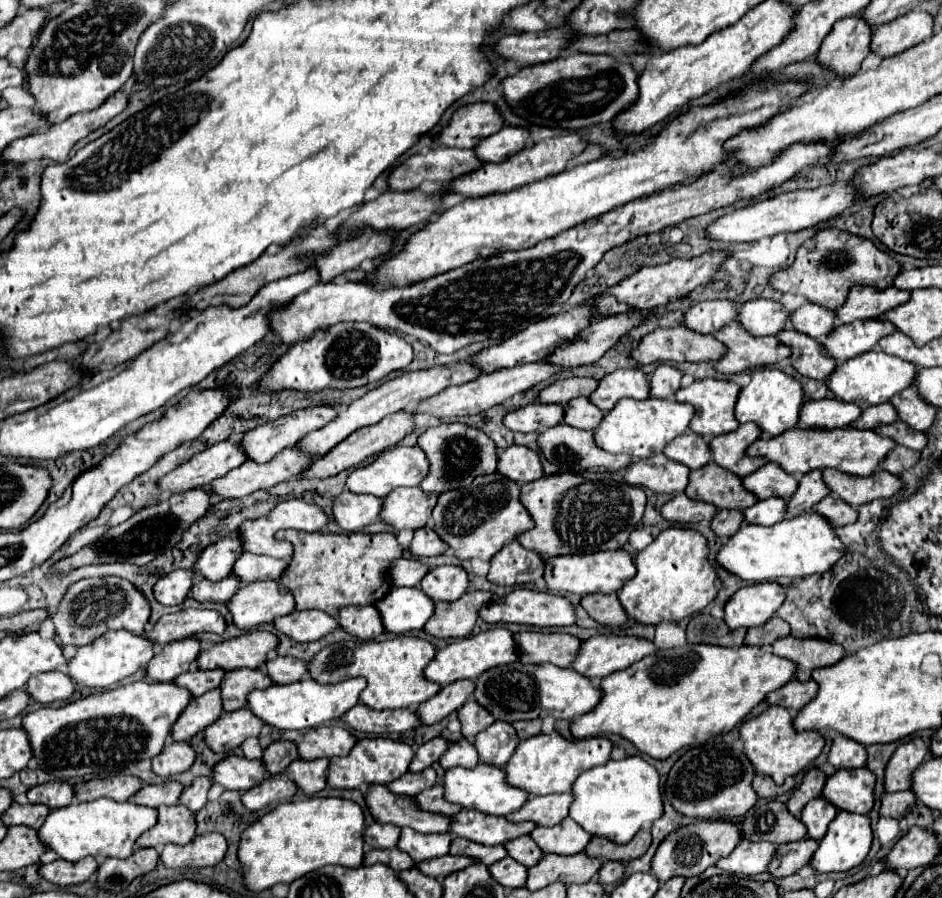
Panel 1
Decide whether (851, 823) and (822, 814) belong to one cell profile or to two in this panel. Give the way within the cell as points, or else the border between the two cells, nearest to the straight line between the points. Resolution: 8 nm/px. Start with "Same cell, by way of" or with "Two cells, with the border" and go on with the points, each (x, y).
Two cells, with the border (818, 841), (824, 838), (824, 833), (826, 833), (828, 825), (835, 819), (835, 816), (837, 816), (838, 811)

